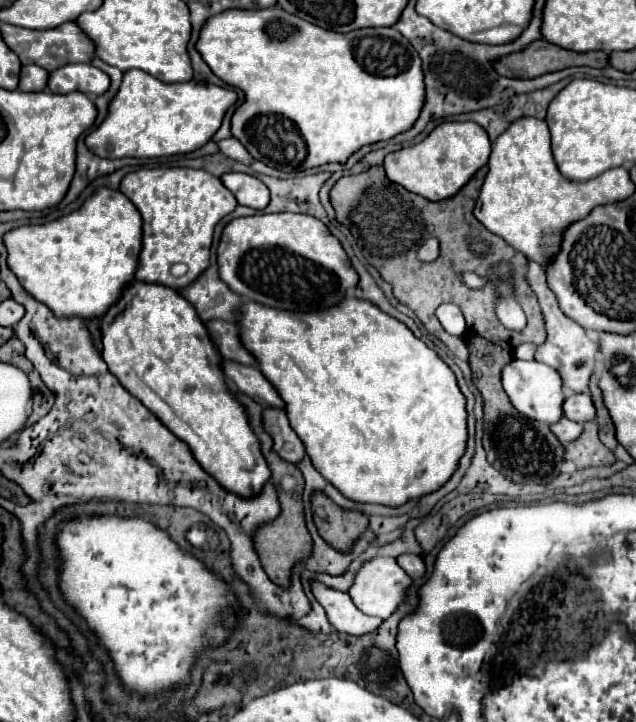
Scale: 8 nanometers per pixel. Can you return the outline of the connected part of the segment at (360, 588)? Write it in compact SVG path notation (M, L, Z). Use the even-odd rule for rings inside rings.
M376 556L368 562L362 564L362 568L358 570L354 584L350 586L348 594L352 598L352 602L370 616L378 616L382 620L386 620L402 602L404 598L404 590L406 586L412 584L412 578L398 566L398 562L394 558L384 558L384 556Z

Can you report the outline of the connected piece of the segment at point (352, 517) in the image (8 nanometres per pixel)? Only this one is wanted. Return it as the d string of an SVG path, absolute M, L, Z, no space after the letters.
M312 492L312 514L318 534L336 550L346 550L368 528L368 516L344 510L324 492Z

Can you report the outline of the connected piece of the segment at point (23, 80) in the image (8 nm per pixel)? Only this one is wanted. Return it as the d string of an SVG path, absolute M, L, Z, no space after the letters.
M22 66L20 70L20 84L22 92L38 92L44 90L48 84L48 72L40 70L40 66Z

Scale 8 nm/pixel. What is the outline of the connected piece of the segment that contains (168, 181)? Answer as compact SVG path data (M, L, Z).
M196 168L136 170L122 178L120 192L140 210L142 216L142 248L136 268L136 280L164 284L174 290L178 290L180 286L188 286L188 282L194 282L196 274L200 274L200 270L208 266L214 226L238 206L234 194L220 182L220 178Z

